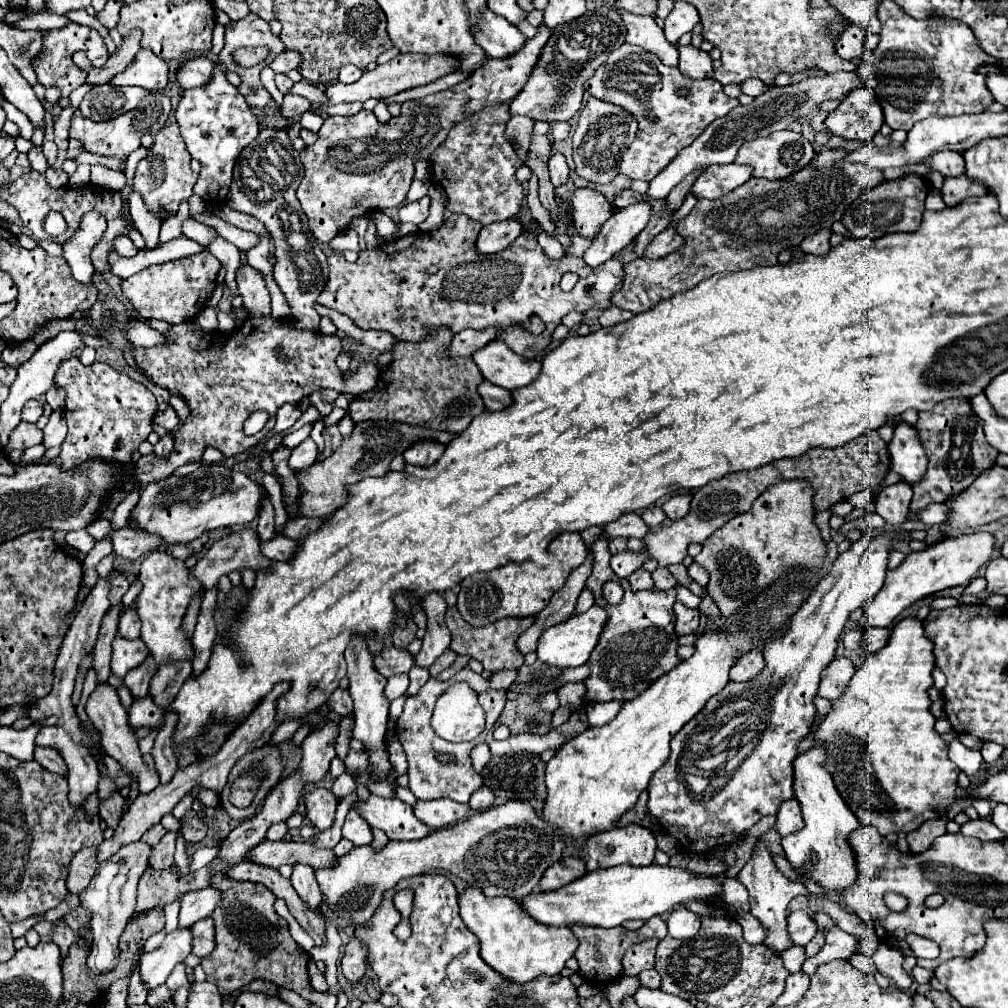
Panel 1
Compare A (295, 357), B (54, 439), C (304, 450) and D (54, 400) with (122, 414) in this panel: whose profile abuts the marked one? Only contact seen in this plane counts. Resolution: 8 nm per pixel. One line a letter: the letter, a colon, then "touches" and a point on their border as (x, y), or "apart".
A: touches (130, 472)
B: touches (66, 425)
C: apart
D: touches (64, 391)

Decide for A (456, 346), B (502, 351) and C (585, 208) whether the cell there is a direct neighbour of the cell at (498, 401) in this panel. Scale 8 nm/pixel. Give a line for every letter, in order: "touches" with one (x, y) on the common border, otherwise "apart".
A: apart
B: touches (496, 384)
C: apart

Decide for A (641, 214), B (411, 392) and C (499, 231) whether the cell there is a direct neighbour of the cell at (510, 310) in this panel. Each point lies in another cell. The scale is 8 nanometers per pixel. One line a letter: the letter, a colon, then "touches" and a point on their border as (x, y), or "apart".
A: touches (597, 265)
B: touches (430, 336)
C: touches (494, 252)

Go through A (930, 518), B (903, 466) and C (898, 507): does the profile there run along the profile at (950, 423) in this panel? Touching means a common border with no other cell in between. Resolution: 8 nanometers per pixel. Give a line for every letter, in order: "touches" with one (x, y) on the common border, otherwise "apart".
A: touches (925, 507)
B: touches (927, 454)
C: touches (910, 502)

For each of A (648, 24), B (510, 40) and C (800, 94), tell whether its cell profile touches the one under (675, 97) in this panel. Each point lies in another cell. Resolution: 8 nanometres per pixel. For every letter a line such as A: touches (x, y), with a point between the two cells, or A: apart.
A: touches (652, 52)
B: apart
C: touches (692, 142)

